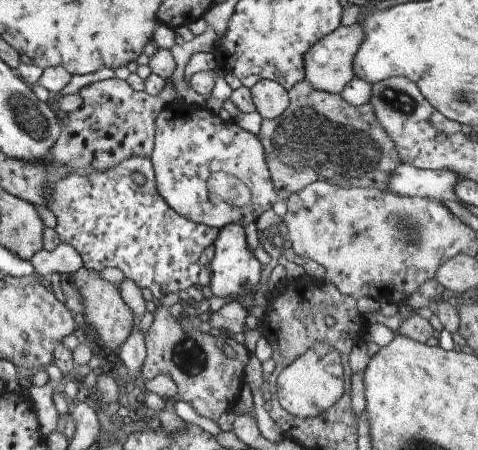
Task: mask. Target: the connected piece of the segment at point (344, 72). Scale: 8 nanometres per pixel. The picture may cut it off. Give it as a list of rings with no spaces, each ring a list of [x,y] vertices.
[[[359,24],[339,26],[327,36],[309,46],[303,55],[303,81],[317,92],[340,93],[342,88],[354,77],[351,63],[353,54],[359,48],[363,33]]]

